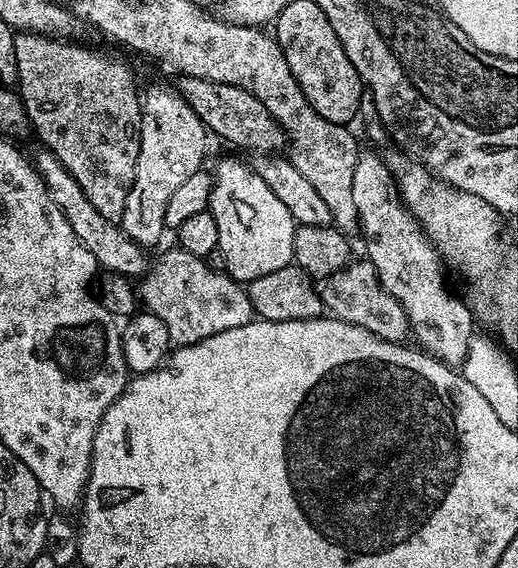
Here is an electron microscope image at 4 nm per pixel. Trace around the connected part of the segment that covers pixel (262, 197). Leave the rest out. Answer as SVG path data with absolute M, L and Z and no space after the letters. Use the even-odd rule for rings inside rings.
M226 158L218 167L213 167L214 187L208 207L210 215L216 220L216 233L220 236L218 250L226 261L225 273L236 281L248 284L256 280L256 276L268 276L268 272L277 272L279 268L291 265L294 261L294 217L284 208L284 203L260 180L260 176L254 171L253 165L241 162L238 158Z

